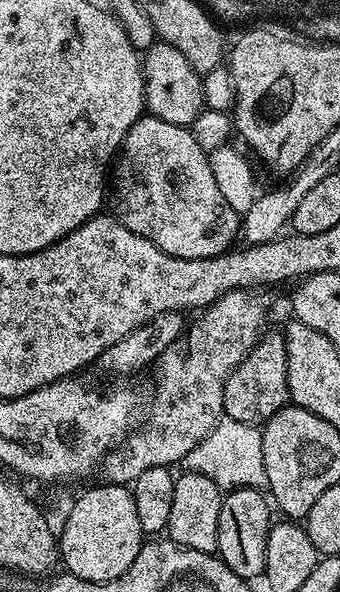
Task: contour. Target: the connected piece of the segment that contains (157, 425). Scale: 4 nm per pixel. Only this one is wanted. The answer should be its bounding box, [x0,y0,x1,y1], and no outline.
[101,288,267,484]

